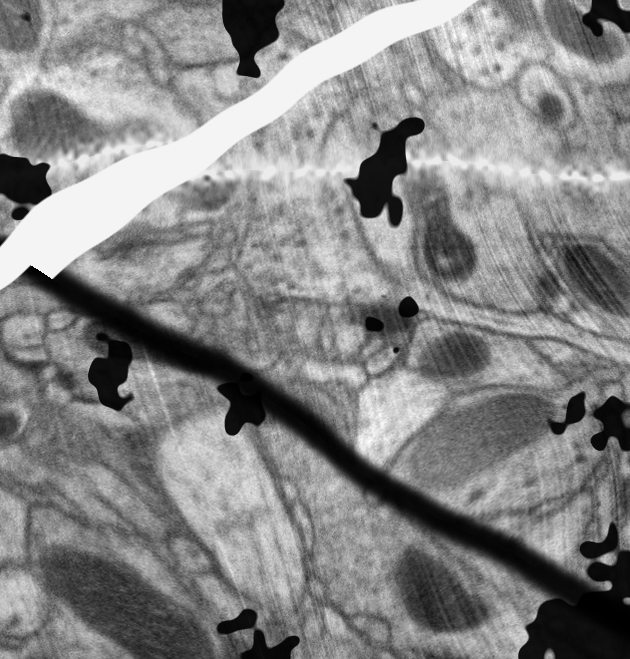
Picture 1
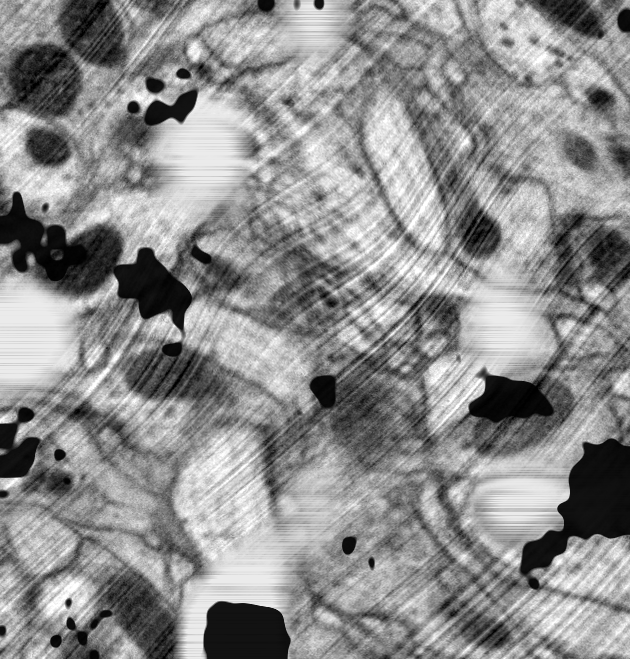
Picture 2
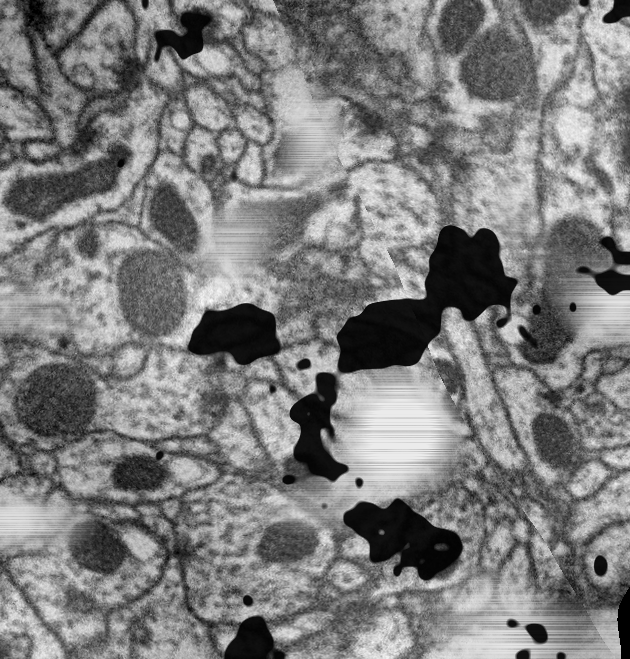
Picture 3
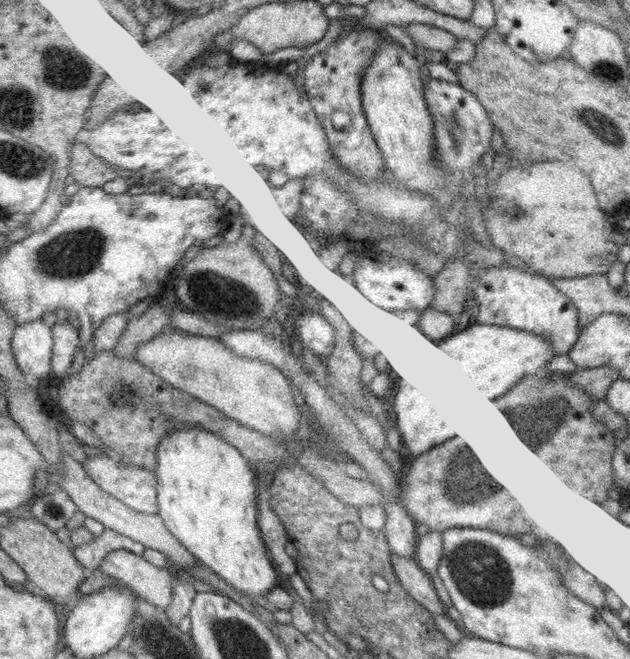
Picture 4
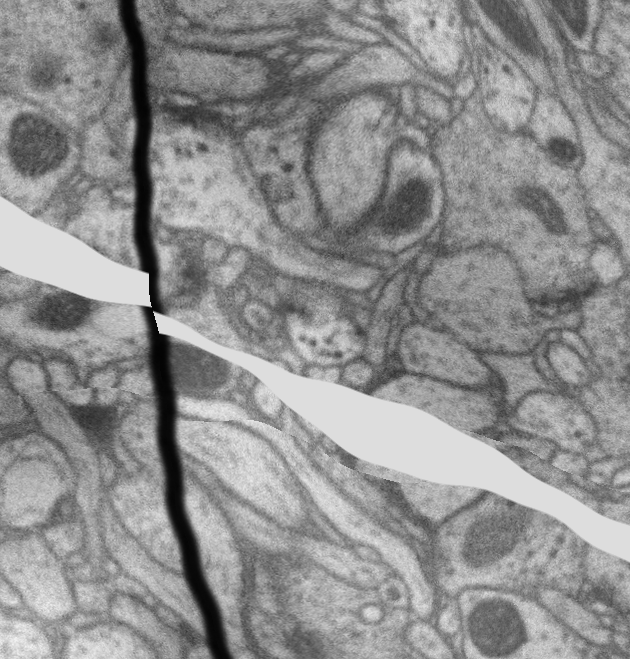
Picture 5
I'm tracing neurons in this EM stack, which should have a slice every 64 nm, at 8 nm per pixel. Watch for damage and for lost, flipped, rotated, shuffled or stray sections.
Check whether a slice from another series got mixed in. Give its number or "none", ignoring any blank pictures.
3

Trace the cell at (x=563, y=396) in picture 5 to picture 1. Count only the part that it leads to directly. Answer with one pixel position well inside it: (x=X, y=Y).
(x=563, y=356)

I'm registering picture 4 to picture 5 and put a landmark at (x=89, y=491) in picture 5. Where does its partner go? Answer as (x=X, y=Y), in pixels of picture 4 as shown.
(x=59, y=467)

